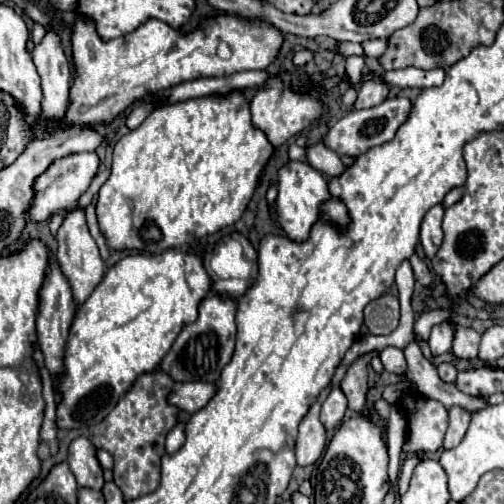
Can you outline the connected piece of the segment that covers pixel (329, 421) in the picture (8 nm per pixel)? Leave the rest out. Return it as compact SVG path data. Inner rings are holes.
M333 389L321 407L321 423L325 425L325 429L333 431L341 423L345 411L347 411L347 399L345 399L343 391Z

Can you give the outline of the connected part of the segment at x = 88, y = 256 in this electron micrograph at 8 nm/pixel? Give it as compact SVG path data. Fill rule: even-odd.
M75 209L65 215L65 221L57 233L57 243L59 243L59 251L55 255L57 265L69 281L75 305L79 305L79 303L83 303L83 299L87 299L87 295L91 295L91 291L95 291L95 287L99 285L99 279L103 279L103 275L105 275L105 263L99 255L95 239L89 235L83 209Z

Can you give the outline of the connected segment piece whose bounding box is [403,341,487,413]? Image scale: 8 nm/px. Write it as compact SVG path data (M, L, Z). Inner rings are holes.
M411 341L405 349L405 359L407 359L407 377L411 381L417 383L419 387L419 395L423 397L431 397L431 399L437 399L441 401L447 409L453 407L453 405L459 405L471 413L483 409L487 403L483 397L473 397L473 395L465 395L461 393L455 385L449 385L449 383L443 383L437 375L437 367L423 357L419 345L415 341Z

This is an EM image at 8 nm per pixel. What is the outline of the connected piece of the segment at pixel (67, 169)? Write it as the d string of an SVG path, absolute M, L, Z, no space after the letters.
M75 153L51 163L51 167L47 167L47 171L43 171L39 179L35 179L35 199L31 201L31 207L27 209L27 221L41 223L41 221L47 221L53 213L73 209L77 199L91 185L97 173L97 167L99 167L97 153Z

